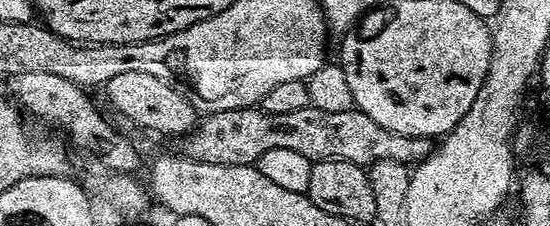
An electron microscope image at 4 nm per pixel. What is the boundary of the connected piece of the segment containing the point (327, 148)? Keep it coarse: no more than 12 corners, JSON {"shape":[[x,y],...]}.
{"shape":[[363,110],[206,114],[181,142],[204,164],[288,148],[314,162],[417,164],[431,139]]}

